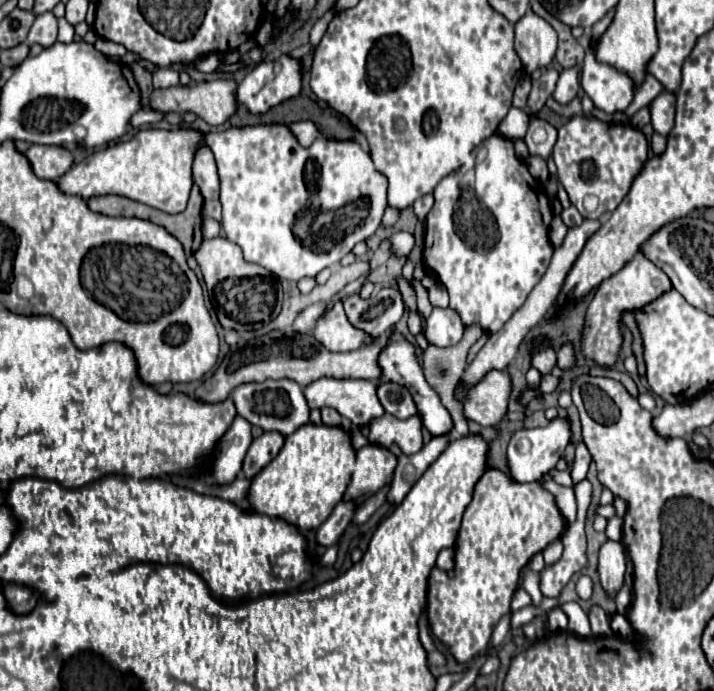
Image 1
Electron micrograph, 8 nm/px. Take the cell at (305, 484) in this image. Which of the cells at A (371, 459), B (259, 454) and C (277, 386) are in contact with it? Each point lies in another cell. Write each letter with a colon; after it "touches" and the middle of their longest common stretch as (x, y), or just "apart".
A: touches (352, 475)
B: touches (272, 459)
C: touches (297, 428)

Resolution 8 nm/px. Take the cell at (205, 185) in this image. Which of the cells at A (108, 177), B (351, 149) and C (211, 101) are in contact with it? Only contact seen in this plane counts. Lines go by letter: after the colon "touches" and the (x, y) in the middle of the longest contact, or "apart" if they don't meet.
A: touches (192, 164)
B: touches (216, 168)
C: apart

